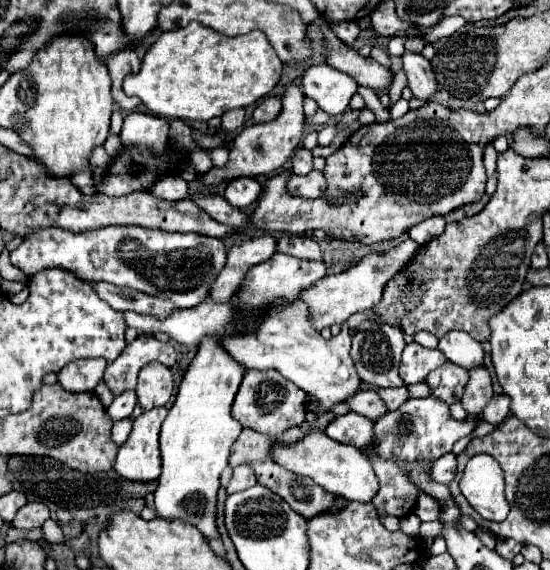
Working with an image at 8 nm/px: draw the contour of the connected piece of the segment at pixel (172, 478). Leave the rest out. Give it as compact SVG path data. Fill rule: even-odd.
M204 340L180 384L174 406L170 408L160 432L162 474L154 492L156 514L164 520L182 520L202 532L206 540L218 538L216 502L220 474L228 466L232 444L242 426L230 414L232 400L242 382L244 370L232 362L214 340Z

